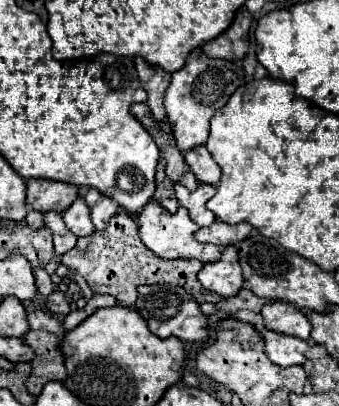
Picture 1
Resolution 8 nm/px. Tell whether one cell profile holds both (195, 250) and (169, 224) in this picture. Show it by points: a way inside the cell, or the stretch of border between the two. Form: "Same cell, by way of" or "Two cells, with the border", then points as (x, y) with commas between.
Same cell, by way of (185, 249)

